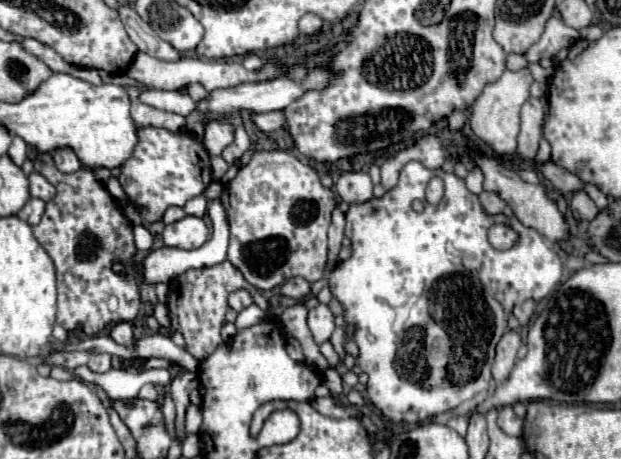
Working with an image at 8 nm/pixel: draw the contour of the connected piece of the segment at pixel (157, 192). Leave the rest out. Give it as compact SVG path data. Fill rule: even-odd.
M144 128L138 132L138 144L132 152L132 156L122 164L120 168L120 176L118 176L126 196L130 198L130 202L140 210L140 214L144 216L146 222L158 222L162 220L164 212L170 206L184 206L190 198L200 196L208 184L212 182L212 170L210 170L210 156L202 144L202 140L198 136L194 136L192 132L184 130L184 132L170 132L166 128Z

